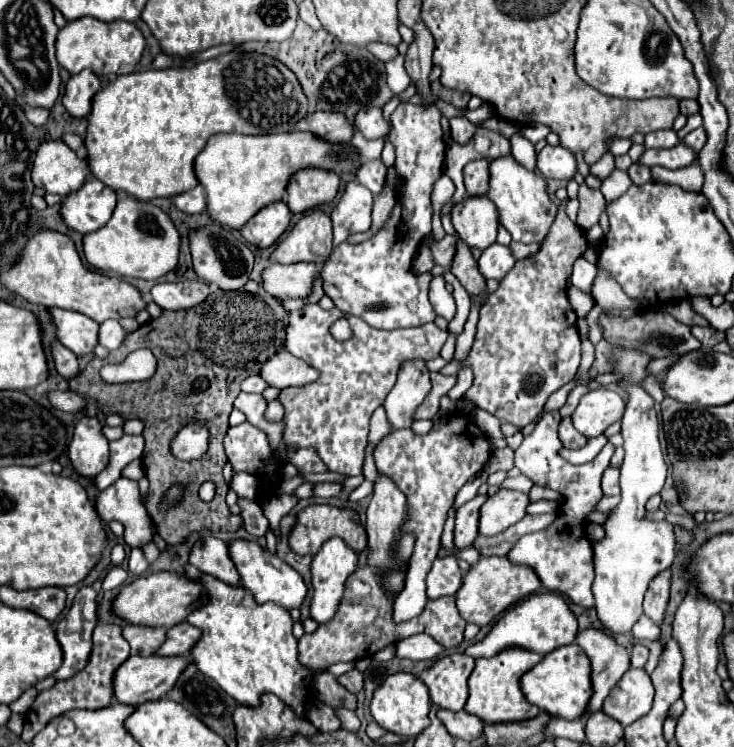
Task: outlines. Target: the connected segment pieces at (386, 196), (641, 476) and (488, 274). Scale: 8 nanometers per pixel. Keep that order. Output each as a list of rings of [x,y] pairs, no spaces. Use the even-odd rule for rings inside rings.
[[[385,185],[383,193],[374,196],[371,228],[366,233],[351,235],[348,238],[349,242],[352,244],[362,243],[371,239],[378,231],[381,231],[381,227],[385,225],[385,221],[390,216],[393,205],[395,205],[395,193]]]
[[[613,347],[617,357],[611,359],[613,371],[621,375],[621,381],[629,383],[627,395],[629,403],[623,415],[621,435],[625,439],[625,461],[621,465],[621,501],[615,509],[609,511],[607,521],[603,523],[605,537],[593,543],[593,563],[595,563],[595,609],[601,623],[611,633],[629,633],[633,623],[643,613],[643,595],[649,587],[649,581],[667,569],[675,557],[675,535],[671,523],[666,520],[657,522],[645,517],[645,503],[649,497],[657,495],[663,489],[667,465],[663,461],[663,451],[659,443],[659,423],[653,407],[653,397],[639,387],[639,381],[647,377],[647,363],[651,357],[635,349]]]
[[[499,243],[485,249],[485,253],[479,257],[479,271],[485,279],[501,281],[515,265],[515,257],[511,255],[509,247],[503,247]]]

